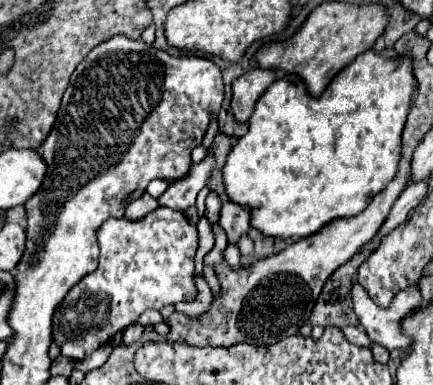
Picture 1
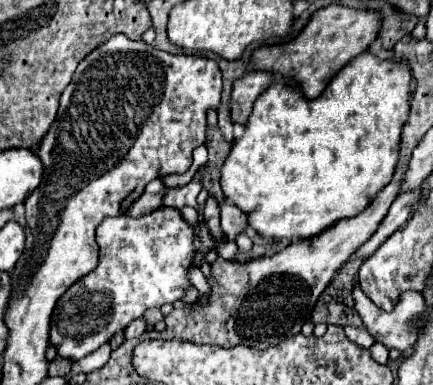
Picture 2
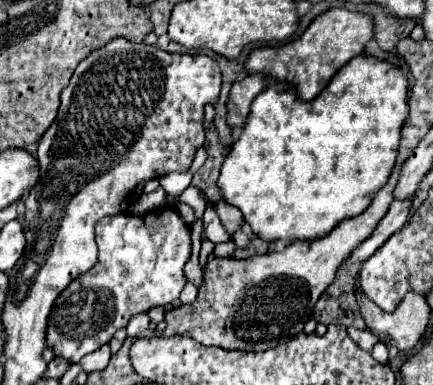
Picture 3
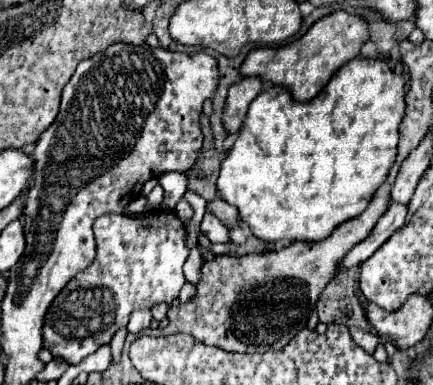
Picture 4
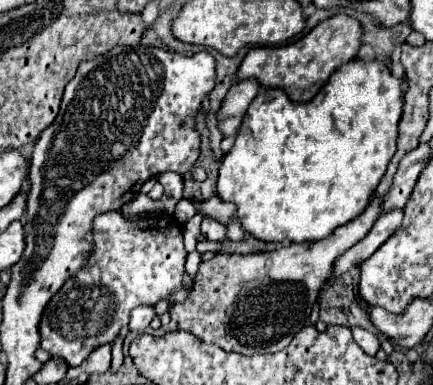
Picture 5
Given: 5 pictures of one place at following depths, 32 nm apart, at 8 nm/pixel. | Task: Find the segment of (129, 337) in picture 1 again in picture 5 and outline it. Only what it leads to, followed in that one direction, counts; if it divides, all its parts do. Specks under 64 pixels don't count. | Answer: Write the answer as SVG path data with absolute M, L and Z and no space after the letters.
M140 306L132 310L132 318L130 318L130 330L144 330L148 328L150 320L156 316L154 306Z

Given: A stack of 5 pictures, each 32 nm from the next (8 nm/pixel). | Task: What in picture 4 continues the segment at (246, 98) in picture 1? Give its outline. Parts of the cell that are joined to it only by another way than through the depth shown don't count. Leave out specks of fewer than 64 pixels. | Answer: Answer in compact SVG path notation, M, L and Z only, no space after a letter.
M256 76L242 78L240 82L230 86L226 106L224 106L224 114L222 114L222 124L224 124L224 130L228 134L234 134L240 130L244 116L248 112L248 106L260 94L262 86L264 86L262 80Z

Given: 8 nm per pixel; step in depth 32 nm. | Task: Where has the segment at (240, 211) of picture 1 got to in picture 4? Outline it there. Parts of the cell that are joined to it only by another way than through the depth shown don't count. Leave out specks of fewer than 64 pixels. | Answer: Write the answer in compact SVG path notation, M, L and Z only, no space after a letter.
M214 198L214 200L210 200L206 212L212 212L212 214L214 214L226 228L230 228L230 226L238 220L238 210L236 210L236 206L224 202L222 198Z

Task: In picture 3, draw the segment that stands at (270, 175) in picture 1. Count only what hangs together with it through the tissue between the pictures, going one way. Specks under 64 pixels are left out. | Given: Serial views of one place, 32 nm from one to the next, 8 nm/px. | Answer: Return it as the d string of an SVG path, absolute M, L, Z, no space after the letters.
M372 56L352 58L344 68L340 68L340 72L336 72L336 76L324 88L324 92L320 92L320 96L316 96L310 102L298 100L296 92L292 88L288 88L288 84L272 82L252 102L252 108L250 108L250 114L248 114L246 124L242 128L242 134L232 144L232 148L230 148L230 152L222 164L218 188L220 188L220 192L228 204L240 208L240 212L242 212L244 220L250 224L252 232L262 240L274 242L274 240L316 240L316 238L322 238L322 236L326 236L326 232L332 232L332 228L338 226L342 220L348 220L348 218L362 214L368 208L368 204L372 202L374 194L388 182L388 174L392 172L396 156L398 156L400 128L402 128L406 116L408 116L408 78L406 78L404 68L396 68L390 62L384 62L384 60L378 60Z

